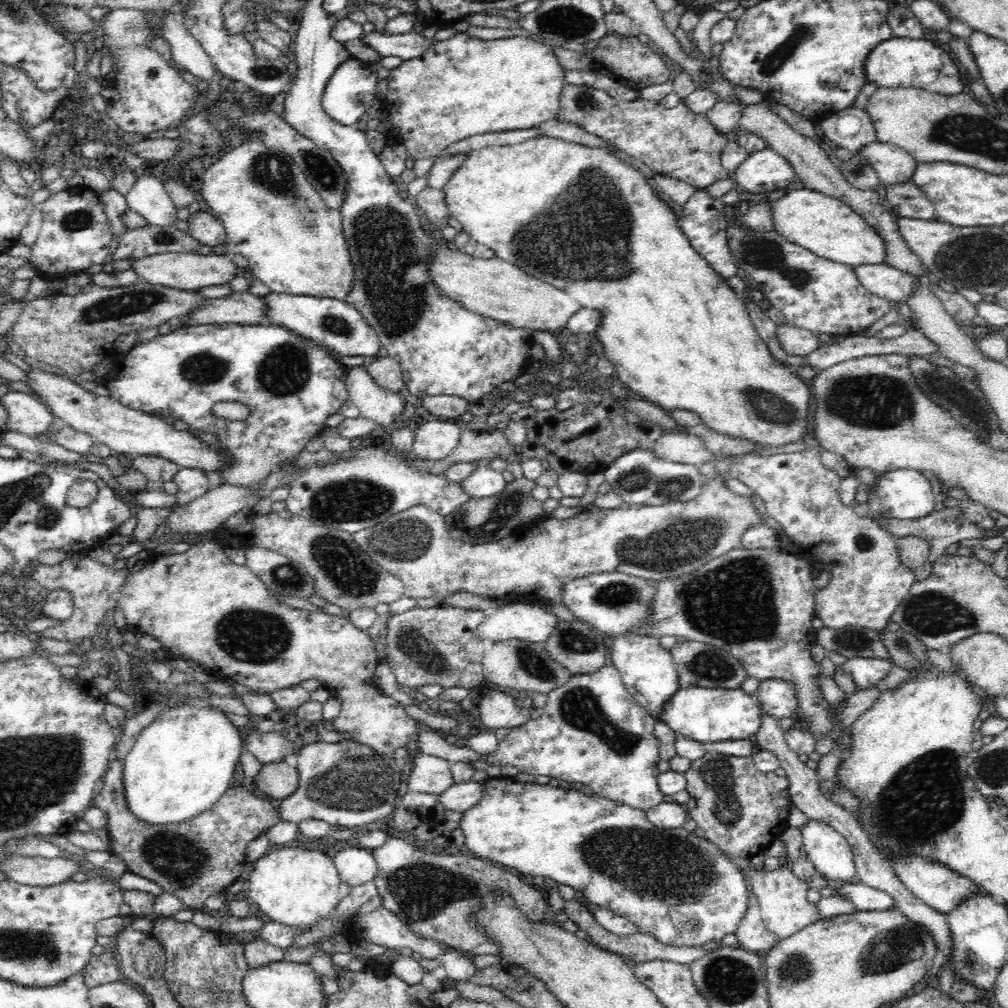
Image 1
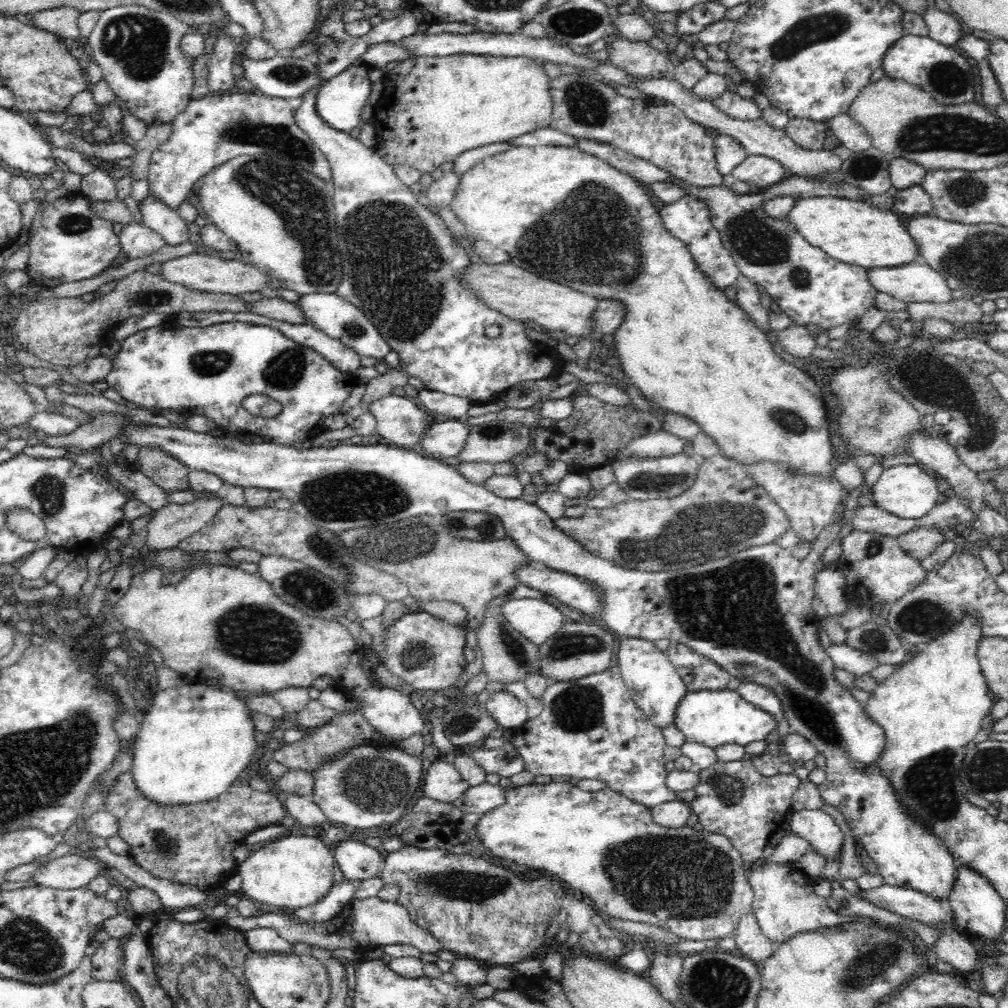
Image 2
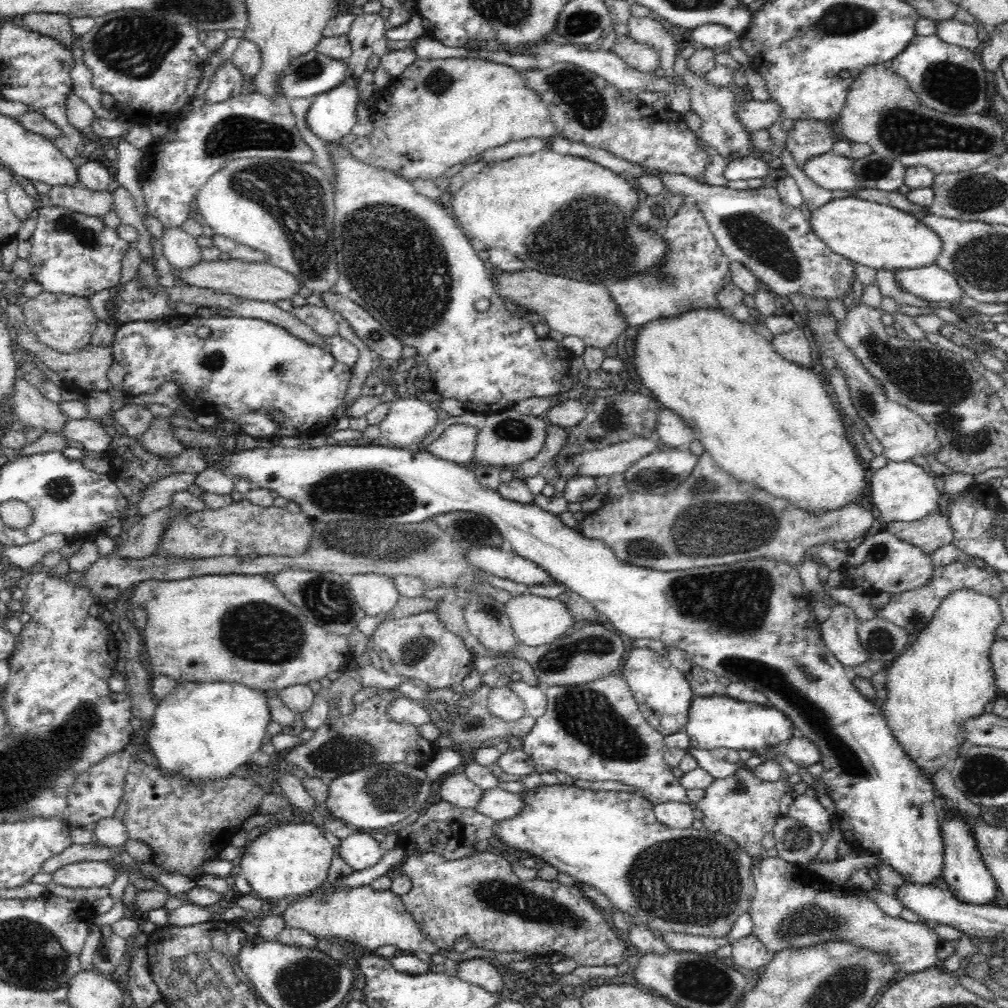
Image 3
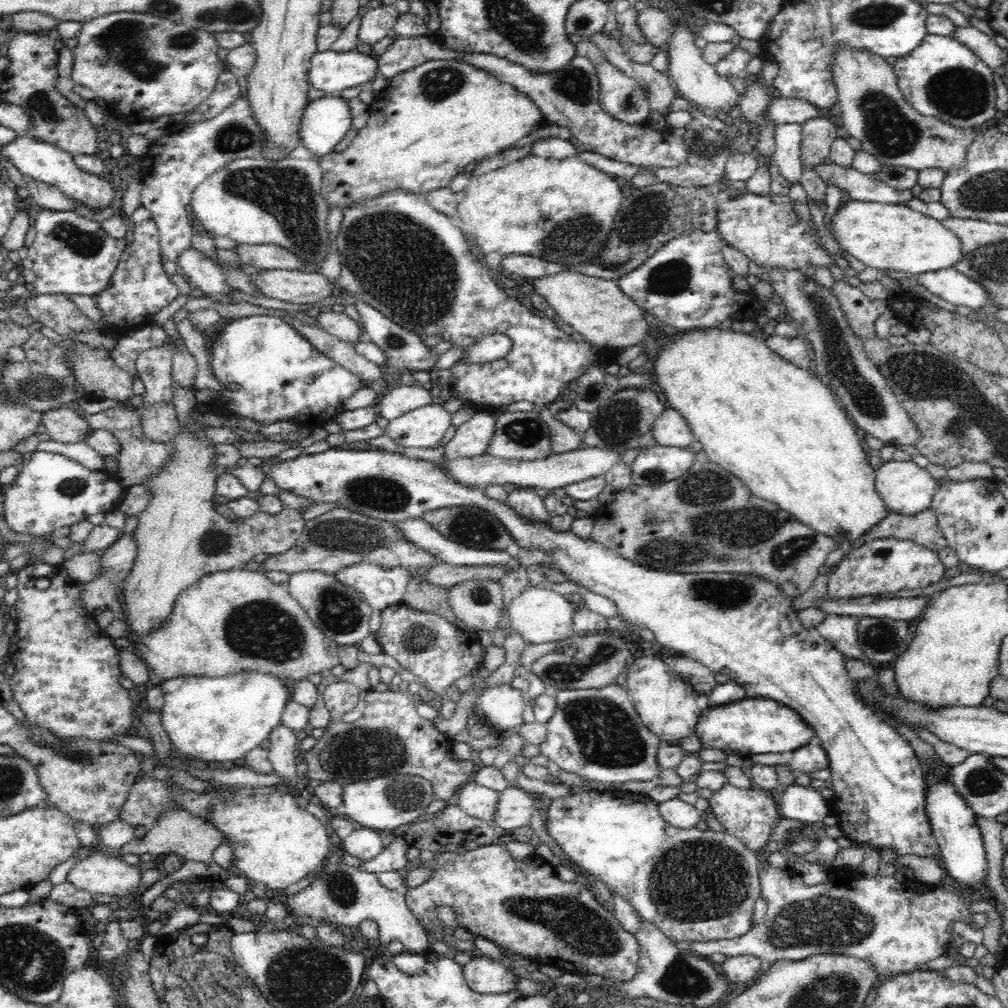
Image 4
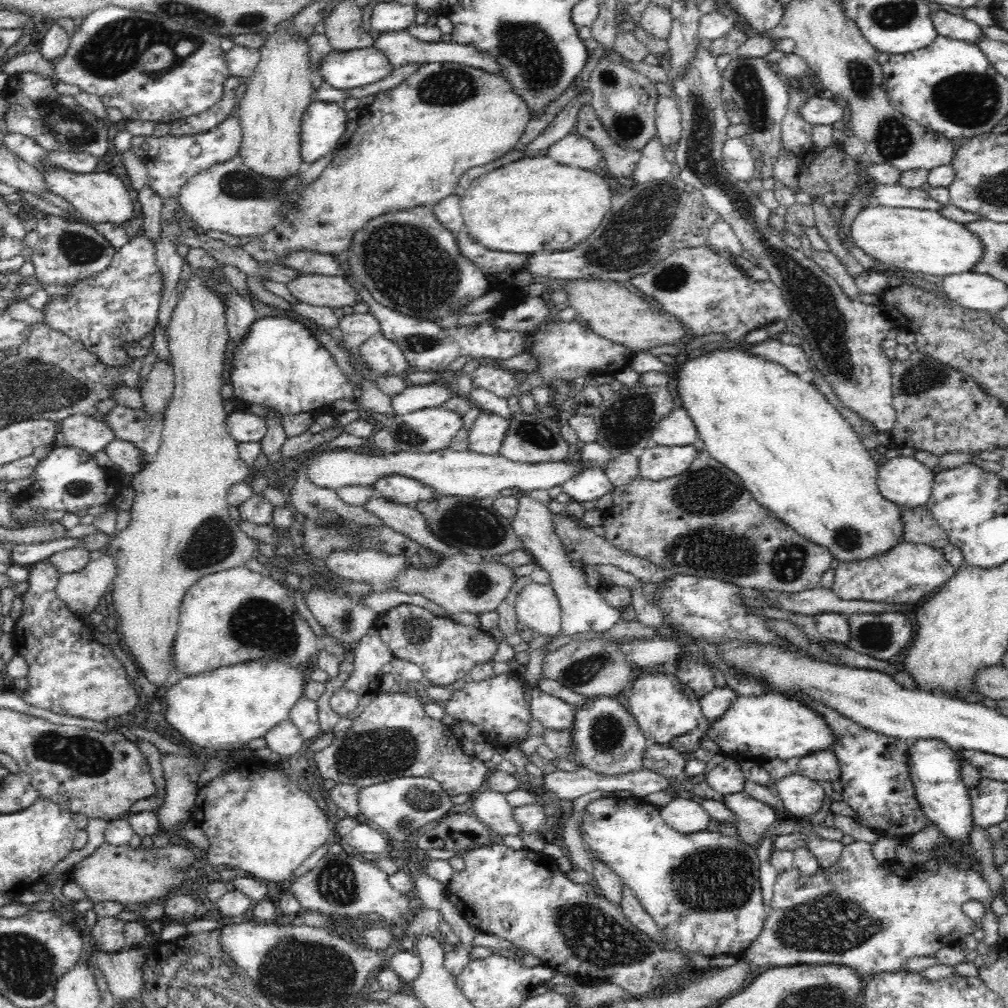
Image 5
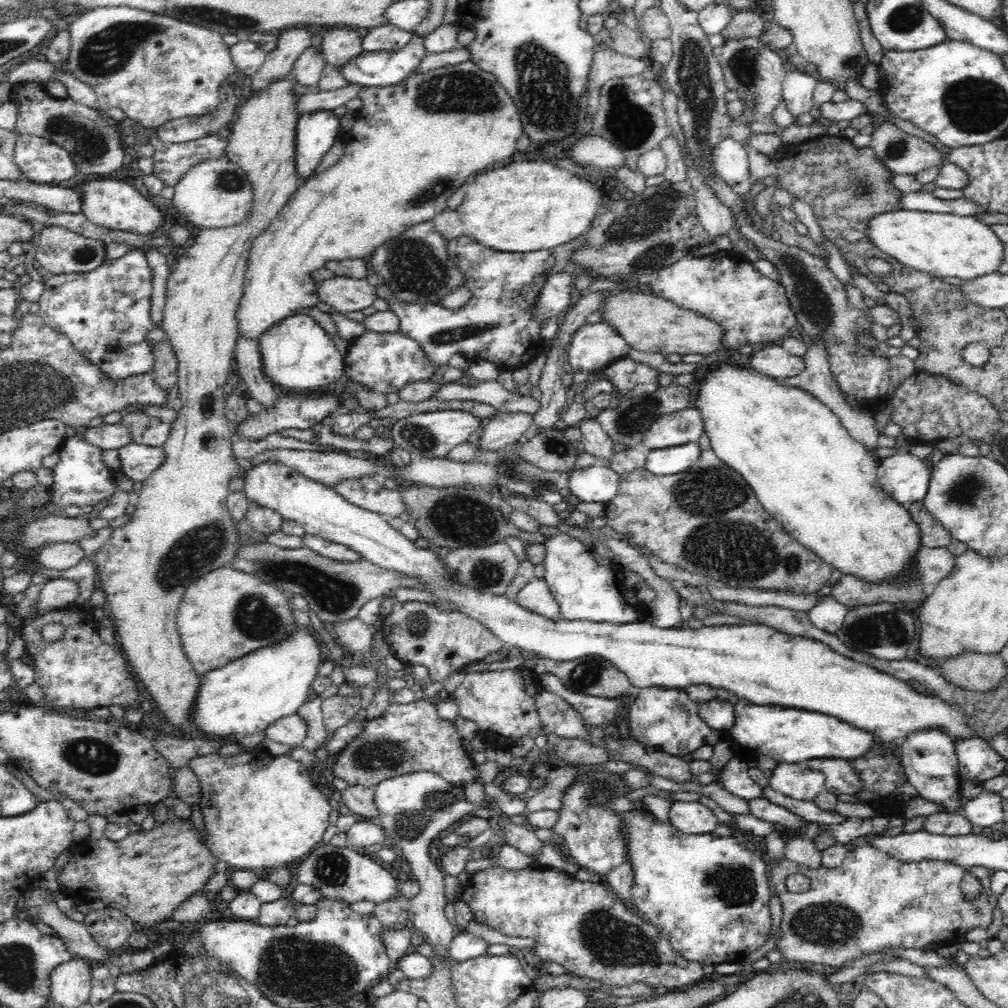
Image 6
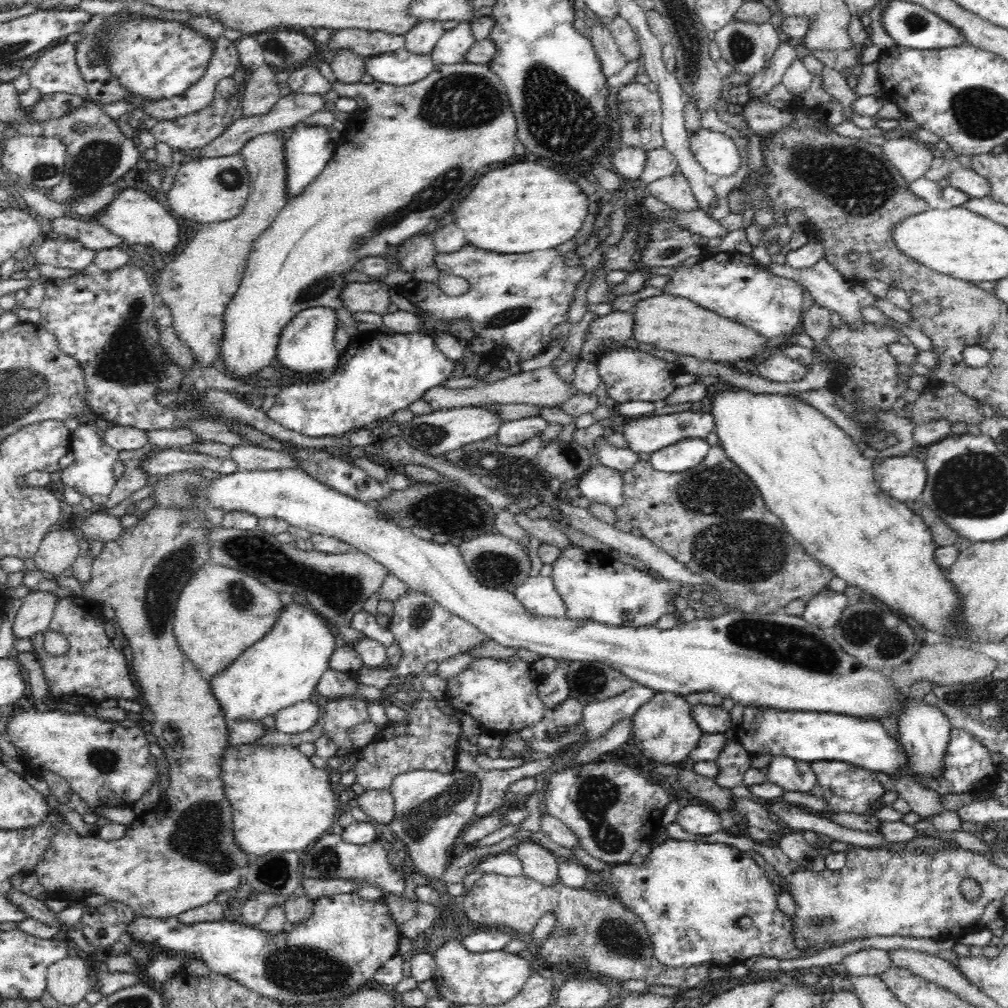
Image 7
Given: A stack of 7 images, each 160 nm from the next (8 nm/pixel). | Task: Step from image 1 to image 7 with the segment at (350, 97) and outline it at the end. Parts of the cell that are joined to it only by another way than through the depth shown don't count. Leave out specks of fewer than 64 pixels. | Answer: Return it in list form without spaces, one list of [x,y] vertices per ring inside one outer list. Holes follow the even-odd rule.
[[[296,125],[285,139],[284,164],[286,192],[289,200],[301,194],[324,170],[335,152],[336,145],[325,126]]]

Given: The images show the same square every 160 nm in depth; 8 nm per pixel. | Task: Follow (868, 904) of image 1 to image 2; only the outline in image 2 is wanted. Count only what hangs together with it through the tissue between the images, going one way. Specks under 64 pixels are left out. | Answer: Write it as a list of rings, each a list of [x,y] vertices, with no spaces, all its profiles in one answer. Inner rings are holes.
[[[886,883],[877,888],[868,890],[862,889],[860,890],[860,894],[862,894],[868,902],[890,910],[900,916],[916,919],[930,926],[934,923],[943,923],[944,921],[953,926],[953,914],[951,914],[951,910],[944,913],[944,911],[942,911],[942,900],[938,900],[935,896],[930,896],[929,894],[924,894],[923,892],[912,889],[890,886]]]

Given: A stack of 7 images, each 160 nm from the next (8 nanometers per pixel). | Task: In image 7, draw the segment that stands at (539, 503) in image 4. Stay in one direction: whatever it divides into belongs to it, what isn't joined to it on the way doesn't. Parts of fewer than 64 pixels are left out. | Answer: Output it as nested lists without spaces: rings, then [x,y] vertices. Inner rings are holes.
[[[579,546],[560,549],[558,560],[552,566],[551,577],[563,597],[568,618],[616,627],[654,627],[662,615],[672,613],[676,615],[676,624],[686,623],[673,603],[682,584],[660,577],[651,568],[649,572],[642,571],[630,564],[615,562],[611,555],[588,552]]]

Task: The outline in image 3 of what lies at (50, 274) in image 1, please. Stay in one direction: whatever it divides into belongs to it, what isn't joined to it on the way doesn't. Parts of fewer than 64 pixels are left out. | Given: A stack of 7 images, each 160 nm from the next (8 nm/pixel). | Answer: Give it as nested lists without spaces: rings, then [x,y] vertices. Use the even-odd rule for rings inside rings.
[[[52,205],[40,207],[35,211],[35,216],[38,224],[29,239],[32,251],[27,260],[33,280],[44,291],[87,300],[96,292],[118,284],[122,259],[129,243],[121,238],[117,230],[108,228],[103,218]]]

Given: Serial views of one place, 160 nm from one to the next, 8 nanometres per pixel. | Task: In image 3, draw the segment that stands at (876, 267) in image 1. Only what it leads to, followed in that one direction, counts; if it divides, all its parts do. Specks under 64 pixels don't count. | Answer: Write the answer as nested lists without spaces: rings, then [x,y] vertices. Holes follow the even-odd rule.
[[[937,265],[894,271],[897,286],[918,298],[958,304],[966,296],[956,277]]]

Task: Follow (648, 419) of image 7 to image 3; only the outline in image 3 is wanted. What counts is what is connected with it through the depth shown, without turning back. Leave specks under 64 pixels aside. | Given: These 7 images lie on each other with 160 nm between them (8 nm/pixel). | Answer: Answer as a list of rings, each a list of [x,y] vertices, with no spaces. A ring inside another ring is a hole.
[[[665,408],[656,419],[656,436],[666,446],[678,449],[678,446],[689,446],[695,439],[692,427],[673,410]]]

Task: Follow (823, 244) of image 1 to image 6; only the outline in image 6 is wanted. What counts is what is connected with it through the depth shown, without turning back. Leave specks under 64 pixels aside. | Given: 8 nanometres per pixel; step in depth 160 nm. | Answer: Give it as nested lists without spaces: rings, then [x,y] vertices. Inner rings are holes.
[[[900,210],[876,216],[867,229],[872,244],[894,262],[936,277],[956,276],[969,281],[998,272],[1004,262],[1004,242],[990,226],[973,216]]]

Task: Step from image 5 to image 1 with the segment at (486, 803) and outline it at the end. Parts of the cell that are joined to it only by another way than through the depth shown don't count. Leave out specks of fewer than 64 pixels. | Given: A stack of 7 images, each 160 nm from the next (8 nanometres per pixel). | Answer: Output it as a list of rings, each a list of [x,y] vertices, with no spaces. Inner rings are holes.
[[[416,752],[409,766],[408,790],[436,796],[443,795],[455,783],[451,763],[443,757]]]

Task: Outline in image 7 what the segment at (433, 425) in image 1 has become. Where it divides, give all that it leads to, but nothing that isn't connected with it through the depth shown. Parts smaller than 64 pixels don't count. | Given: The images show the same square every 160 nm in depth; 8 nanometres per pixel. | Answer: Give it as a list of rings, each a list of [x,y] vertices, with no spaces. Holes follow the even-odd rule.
[[[539,416],[507,421],[499,428],[494,439],[502,445],[521,445],[525,440],[540,436],[549,423]]]

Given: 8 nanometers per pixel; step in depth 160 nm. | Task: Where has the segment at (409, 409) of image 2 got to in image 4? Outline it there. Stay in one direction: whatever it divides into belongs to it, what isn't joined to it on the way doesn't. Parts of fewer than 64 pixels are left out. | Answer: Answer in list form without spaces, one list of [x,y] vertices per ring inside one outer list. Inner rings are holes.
[[[432,403],[390,420],[385,434],[400,446],[434,448],[450,428],[451,418],[452,413],[448,409]]]

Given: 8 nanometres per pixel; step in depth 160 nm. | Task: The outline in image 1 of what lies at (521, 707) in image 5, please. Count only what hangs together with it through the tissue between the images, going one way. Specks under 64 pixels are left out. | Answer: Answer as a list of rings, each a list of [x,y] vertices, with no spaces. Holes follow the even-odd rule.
[[[482,689],[482,698],[478,702],[481,727],[484,730],[497,730],[500,728],[512,729],[527,724],[533,708],[530,704],[523,708],[516,706],[515,693],[507,693],[488,689]]]

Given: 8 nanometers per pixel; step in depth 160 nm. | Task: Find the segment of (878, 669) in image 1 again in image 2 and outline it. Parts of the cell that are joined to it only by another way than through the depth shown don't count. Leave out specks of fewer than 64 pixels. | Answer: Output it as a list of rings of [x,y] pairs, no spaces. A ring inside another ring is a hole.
[[[845,642],[831,644],[827,649],[828,657],[834,662],[835,668],[846,670],[848,673],[863,678],[879,666],[874,656],[852,648]]]

